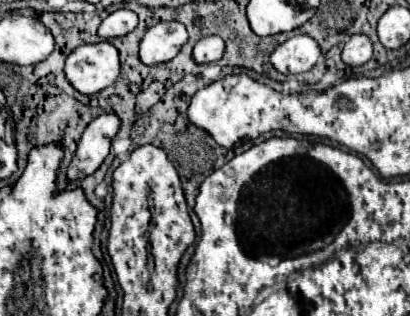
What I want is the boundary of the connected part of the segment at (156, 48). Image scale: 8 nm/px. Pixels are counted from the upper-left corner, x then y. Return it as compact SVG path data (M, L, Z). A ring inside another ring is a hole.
M159 22L151 26L139 42L139 58L143 64L161 64L177 56L187 42L187 30L181 22Z

